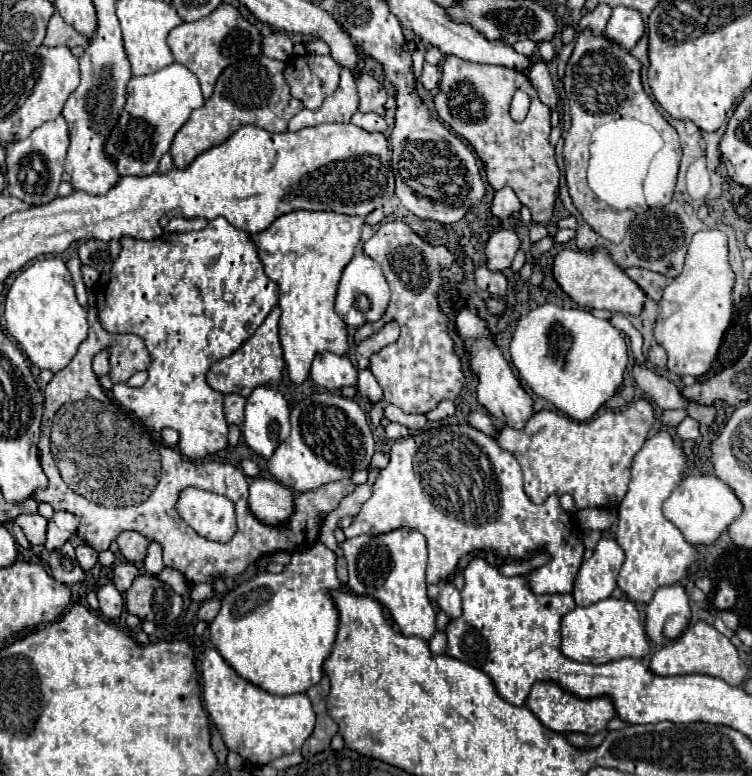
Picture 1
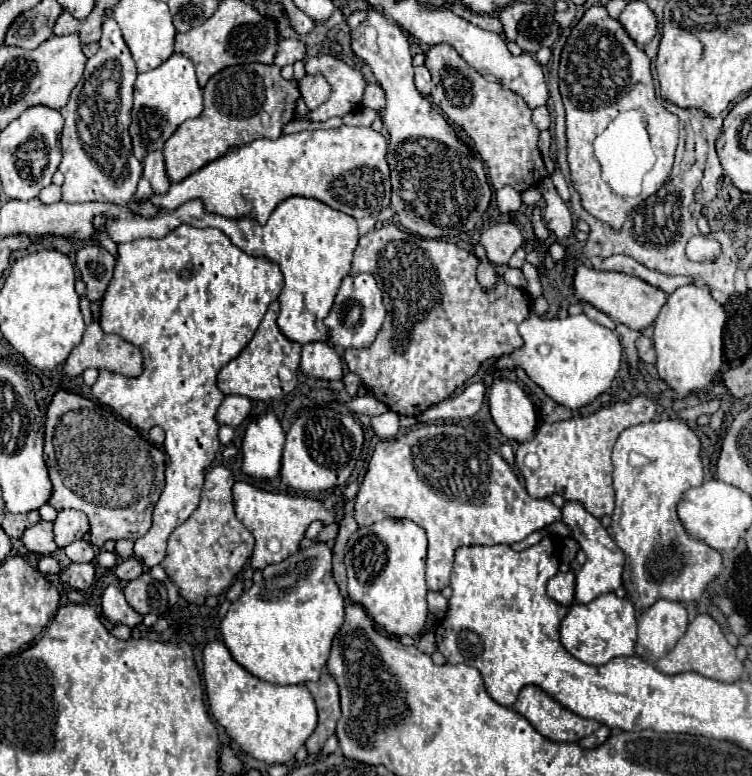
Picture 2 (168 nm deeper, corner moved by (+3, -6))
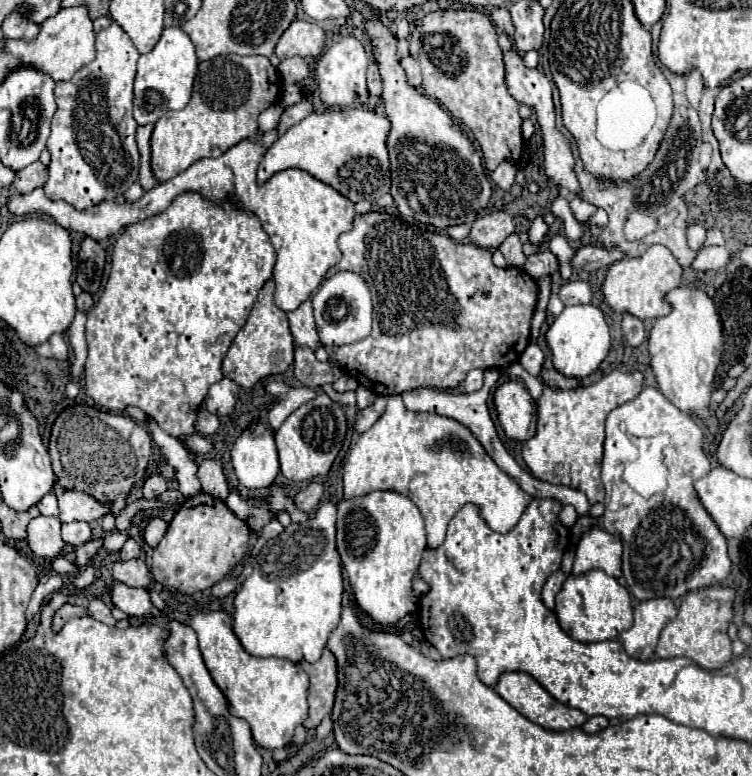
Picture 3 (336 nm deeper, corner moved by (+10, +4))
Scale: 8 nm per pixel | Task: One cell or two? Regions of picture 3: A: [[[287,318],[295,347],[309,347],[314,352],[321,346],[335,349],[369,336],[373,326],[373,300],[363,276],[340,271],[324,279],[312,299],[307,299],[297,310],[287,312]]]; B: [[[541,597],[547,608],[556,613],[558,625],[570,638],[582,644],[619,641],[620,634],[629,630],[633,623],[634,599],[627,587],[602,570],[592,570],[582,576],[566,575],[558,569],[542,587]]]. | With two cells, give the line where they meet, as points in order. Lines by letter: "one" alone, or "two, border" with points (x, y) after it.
A: two, border (311, 299), (312, 315), (321, 345)
B: two, border (567, 576), (555, 595), (553, 611)

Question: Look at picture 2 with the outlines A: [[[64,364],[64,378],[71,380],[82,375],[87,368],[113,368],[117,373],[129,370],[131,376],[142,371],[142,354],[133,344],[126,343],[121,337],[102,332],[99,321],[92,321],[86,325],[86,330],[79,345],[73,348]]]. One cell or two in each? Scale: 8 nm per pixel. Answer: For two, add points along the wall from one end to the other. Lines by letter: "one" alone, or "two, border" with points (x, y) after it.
A: one

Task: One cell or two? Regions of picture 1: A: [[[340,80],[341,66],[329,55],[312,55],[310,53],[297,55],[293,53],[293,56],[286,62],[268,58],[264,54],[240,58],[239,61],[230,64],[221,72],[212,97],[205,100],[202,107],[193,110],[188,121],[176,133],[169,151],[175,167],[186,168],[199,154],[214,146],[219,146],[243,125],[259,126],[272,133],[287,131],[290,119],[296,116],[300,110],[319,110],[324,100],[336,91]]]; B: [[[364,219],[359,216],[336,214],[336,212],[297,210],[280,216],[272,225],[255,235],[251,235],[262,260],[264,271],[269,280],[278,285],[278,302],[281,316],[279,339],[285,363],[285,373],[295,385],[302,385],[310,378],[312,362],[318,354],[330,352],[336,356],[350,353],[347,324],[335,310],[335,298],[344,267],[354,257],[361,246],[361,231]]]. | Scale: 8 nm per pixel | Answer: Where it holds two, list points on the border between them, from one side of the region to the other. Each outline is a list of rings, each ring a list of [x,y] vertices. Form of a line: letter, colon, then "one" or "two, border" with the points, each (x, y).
A: two, border (285, 62), (283, 77), (289, 93), (304, 108)
B: one

